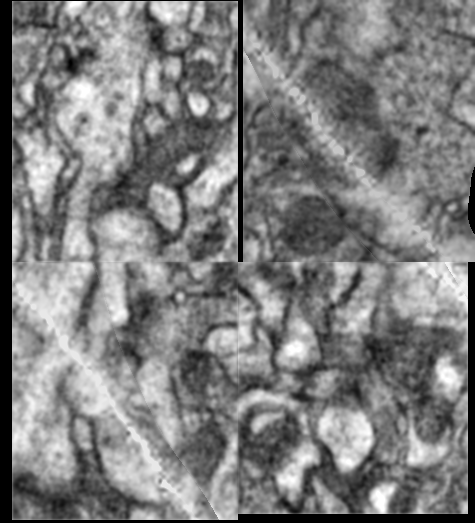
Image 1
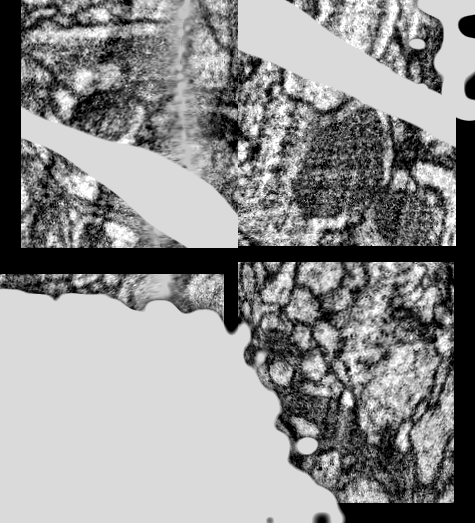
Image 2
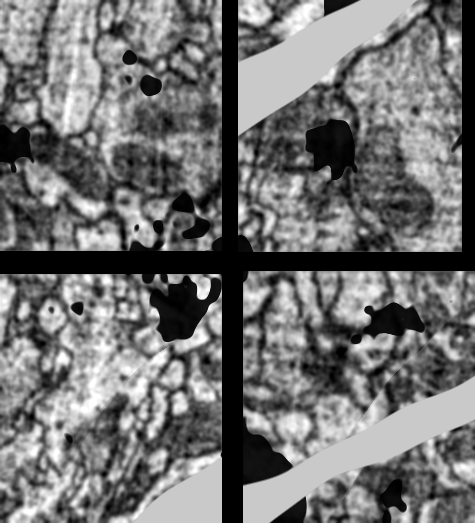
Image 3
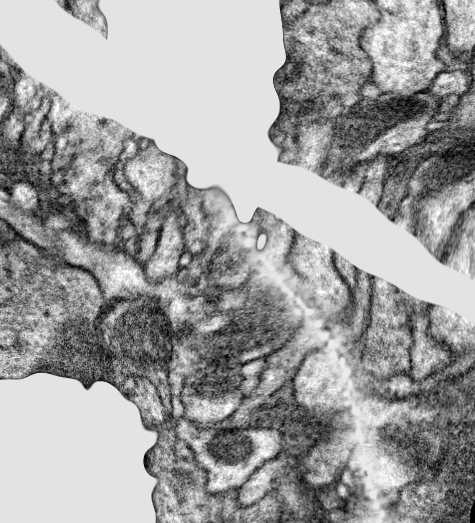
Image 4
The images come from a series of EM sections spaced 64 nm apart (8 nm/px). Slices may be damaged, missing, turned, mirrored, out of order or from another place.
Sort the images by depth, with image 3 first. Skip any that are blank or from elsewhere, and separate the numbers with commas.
3, 4, 1, 2

